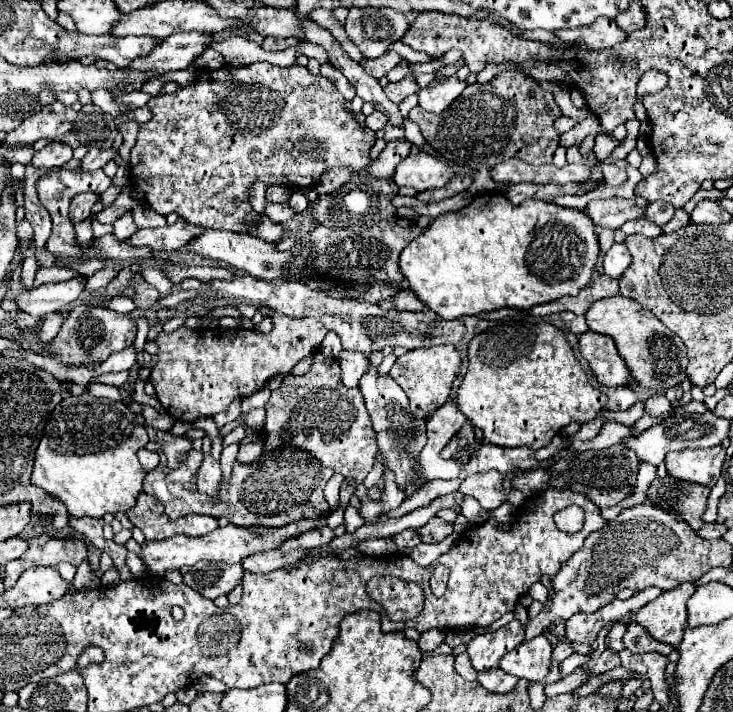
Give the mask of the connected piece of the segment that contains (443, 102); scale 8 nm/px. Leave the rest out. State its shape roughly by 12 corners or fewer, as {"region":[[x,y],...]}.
{"region":[[455,76],[419,90],[419,106],[441,114],[465,90]]}

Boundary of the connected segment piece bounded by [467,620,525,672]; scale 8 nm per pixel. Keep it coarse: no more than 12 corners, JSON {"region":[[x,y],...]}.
{"region":[[523,624],[477,634],[467,652],[479,672],[523,642]]}

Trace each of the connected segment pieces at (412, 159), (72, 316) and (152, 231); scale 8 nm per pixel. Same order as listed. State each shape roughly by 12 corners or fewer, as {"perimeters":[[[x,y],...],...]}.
{"perimeters":[[[411,152],[393,182],[421,192],[445,186],[455,172],[427,152]],[[77,304],[53,338],[65,366],[131,346],[133,316]],[[183,224],[143,228],[129,242],[149,250],[179,250],[201,232]]]}

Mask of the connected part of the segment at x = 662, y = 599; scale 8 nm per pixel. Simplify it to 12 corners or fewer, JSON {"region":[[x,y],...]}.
{"region":[[691,582],[665,590],[635,620],[655,640],[677,646],[687,626]]}

